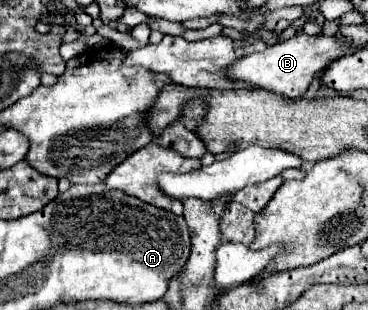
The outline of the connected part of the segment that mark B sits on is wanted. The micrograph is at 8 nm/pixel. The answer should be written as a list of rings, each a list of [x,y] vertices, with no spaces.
[[[298,33],[298,35],[290,37],[288,41],[270,45],[262,53],[252,53],[252,55],[236,59],[232,65],[228,65],[224,69],[224,75],[230,81],[244,81],[244,83],[252,85],[254,89],[264,89],[264,91],[270,91],[270,93],[276,93],[276,95],[282,95],[288,99],[296,99],[296,97],[300,99],[306,93],[314,73],[324,69],[330,59],[338,59],[348,53],[352,53],[352,49],[348,49],[336,37],[324,37],[324,35],[310,37],[310,35]]]

